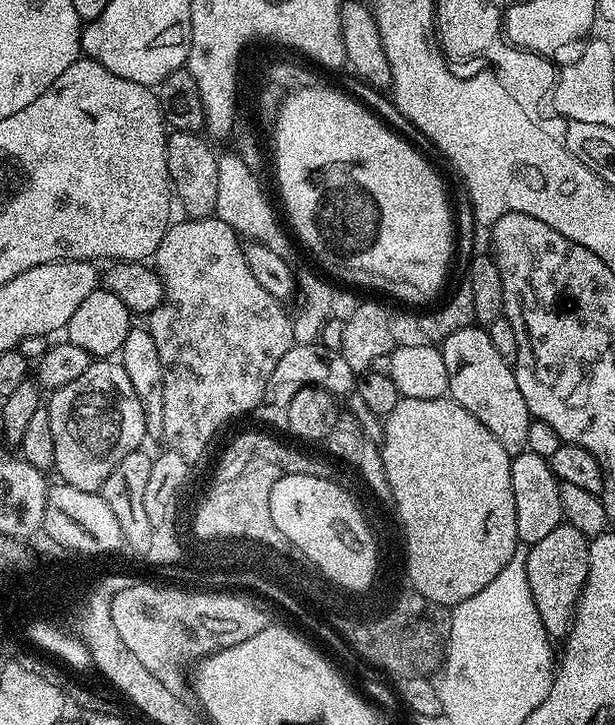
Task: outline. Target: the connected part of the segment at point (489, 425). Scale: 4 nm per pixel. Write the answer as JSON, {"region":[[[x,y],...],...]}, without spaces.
{"region":[[[473,326],[454,330],[450,338],[442,342],[440,348],[442,358],[446,358],[446,374],[448,375],[448,396],[456,400],[498,442],[502,442],[504,449],[511,457],[527,449],[526,433],[530,430],[532,415],[528,412],[526,398],[522,398],[522,390],[518,390],[518,382],[513,365],[502,354],[498,354],[494,342],[490,342],[487,327]]]}

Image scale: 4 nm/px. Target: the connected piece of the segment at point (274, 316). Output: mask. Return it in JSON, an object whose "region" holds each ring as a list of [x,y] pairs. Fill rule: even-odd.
{"region":[[[215,214],[201,220],[178,220],[169,223],[154,257],[154,267],[164,287],[164,301],[147,317],[146,327],[158,345],[164,371],[163,443],[182,454],[182,458],[201,458],[227,420],[265,403],[266,382],[270,382],[270,374],[274,374],[274,366],[278,366],[282,354],[294,343],[293,317],[254,278],[254,270],[246,266],[241,237],[230,225]]]}

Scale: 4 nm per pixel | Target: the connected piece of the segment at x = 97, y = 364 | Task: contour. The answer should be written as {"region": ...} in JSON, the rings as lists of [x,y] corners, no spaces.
{"region":[[[96,358],[86,374],[74,378],[74,382],[66,382],[66,386],[55,389],[51,396],[52,401],[47,401],[46,407],[50,434],[54,434],[55,475],[60,475],[57,477],[63,483],[78,486],[78,490],[99,492],[106,478],[110,478],[110,470],[114,470],[114,466],[118,466],[126,454],[137,451],[143,445],[140,443],[146,440],[146,414],[138,394],[134,392],[134,382],[130,382],[130,374],[126,374],[126,370],[115,359]]]}

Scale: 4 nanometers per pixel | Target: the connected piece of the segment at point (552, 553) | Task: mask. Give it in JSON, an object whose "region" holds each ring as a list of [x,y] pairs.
{"region":[[[562,522],[542,538],[542,542],[534,542],[528,548],[526,558],[526,582],[530,582],[530,594],[534,594],[534,606],[538,606],[538,618],[542,618],[542,626],[546,626],[548,635],[563,638],[572,627],[572,617],[576,614],[576,603],[584,589],[590,566],[589,537],[582,534],[567,522]]]}

